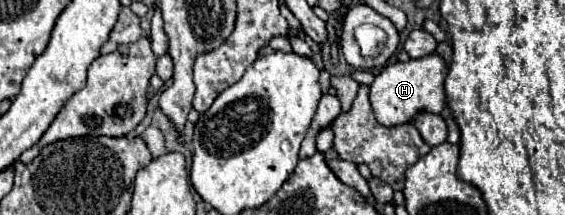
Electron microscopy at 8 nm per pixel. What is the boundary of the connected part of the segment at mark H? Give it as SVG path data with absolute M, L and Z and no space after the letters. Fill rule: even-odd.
M432 53L422 59L410 59L406 63L392 63L386 65L370 85L370 103L374 107L378 123L392 127L410 123L416 113L440 113L446 105L444 99L444 77L446 77L446 63L440 55Z

